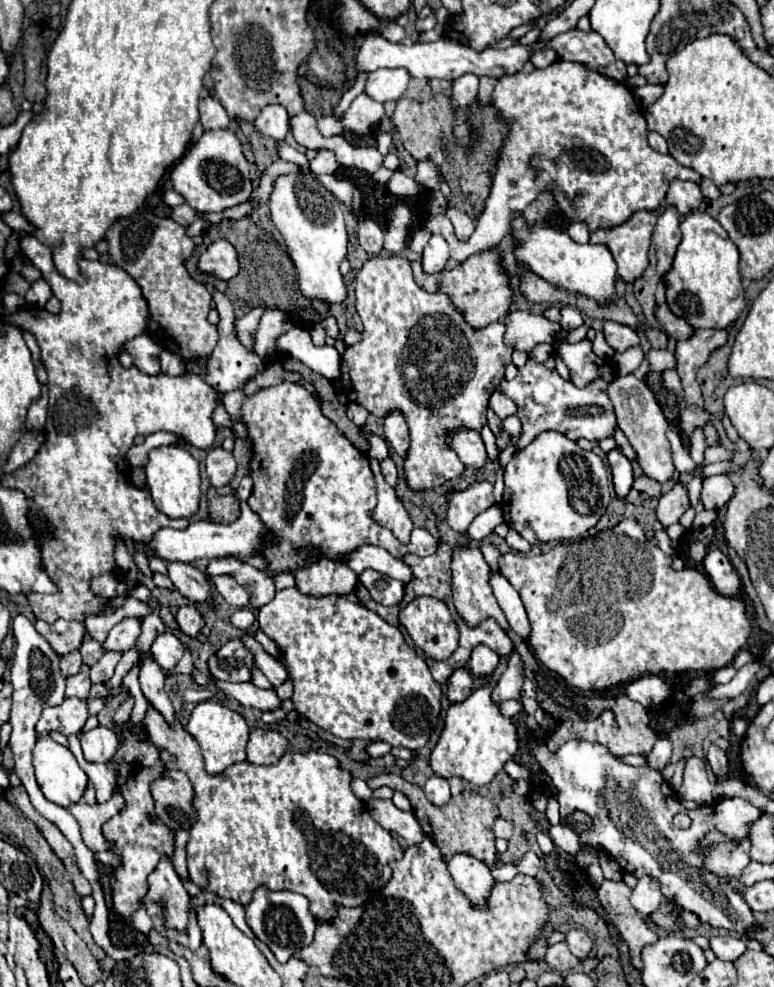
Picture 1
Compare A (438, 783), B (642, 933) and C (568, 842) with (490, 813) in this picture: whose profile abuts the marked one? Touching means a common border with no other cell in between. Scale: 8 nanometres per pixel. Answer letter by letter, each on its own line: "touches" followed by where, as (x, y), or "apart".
A: touches (431, 801)
B: apart
C: apart

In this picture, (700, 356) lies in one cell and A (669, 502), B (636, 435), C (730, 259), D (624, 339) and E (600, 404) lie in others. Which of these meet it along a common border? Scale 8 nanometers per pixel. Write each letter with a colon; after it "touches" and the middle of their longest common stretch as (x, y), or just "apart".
A: apart
B: apart
C: touches (710, 328)
D: apart
E: apart

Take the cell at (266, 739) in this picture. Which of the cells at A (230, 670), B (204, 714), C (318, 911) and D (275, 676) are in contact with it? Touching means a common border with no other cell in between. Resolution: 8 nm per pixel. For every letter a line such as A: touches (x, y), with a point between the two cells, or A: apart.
A: apart
B: touches (246, 744)
C: touches (266, 764)
D: apart

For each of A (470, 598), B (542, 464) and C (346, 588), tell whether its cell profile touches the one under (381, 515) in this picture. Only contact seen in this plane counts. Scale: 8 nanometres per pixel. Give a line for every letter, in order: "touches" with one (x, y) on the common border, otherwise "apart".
A: apart
B: apart
C: apart

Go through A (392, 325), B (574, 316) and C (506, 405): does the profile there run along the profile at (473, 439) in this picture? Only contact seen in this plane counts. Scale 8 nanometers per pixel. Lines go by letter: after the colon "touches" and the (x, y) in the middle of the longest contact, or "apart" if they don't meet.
A: touches (454, 450)
B: apart
C: apart

